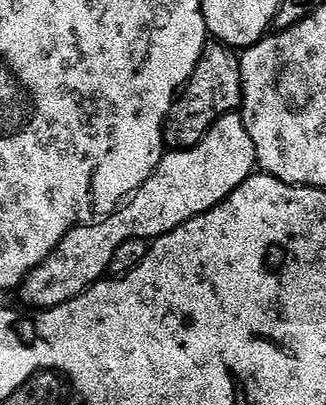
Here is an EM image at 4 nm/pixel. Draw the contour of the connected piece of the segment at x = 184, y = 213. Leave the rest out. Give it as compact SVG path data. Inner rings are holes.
M239 112L225 114L197 146L184 152L168 151L153 174L141 186L138 199L119 214L113 214L108 224L100 227L84 226L61 238L57 250L41 262L23 279L17 295L28 304L28 309L56 308L83 292L108 275L107 267L113 259L113 250L129 238L141 238L151 242L156 236L169 234L177 226L205 214L217 206L237 186L241 186L256 171L253 138L245 130L245 122Z

